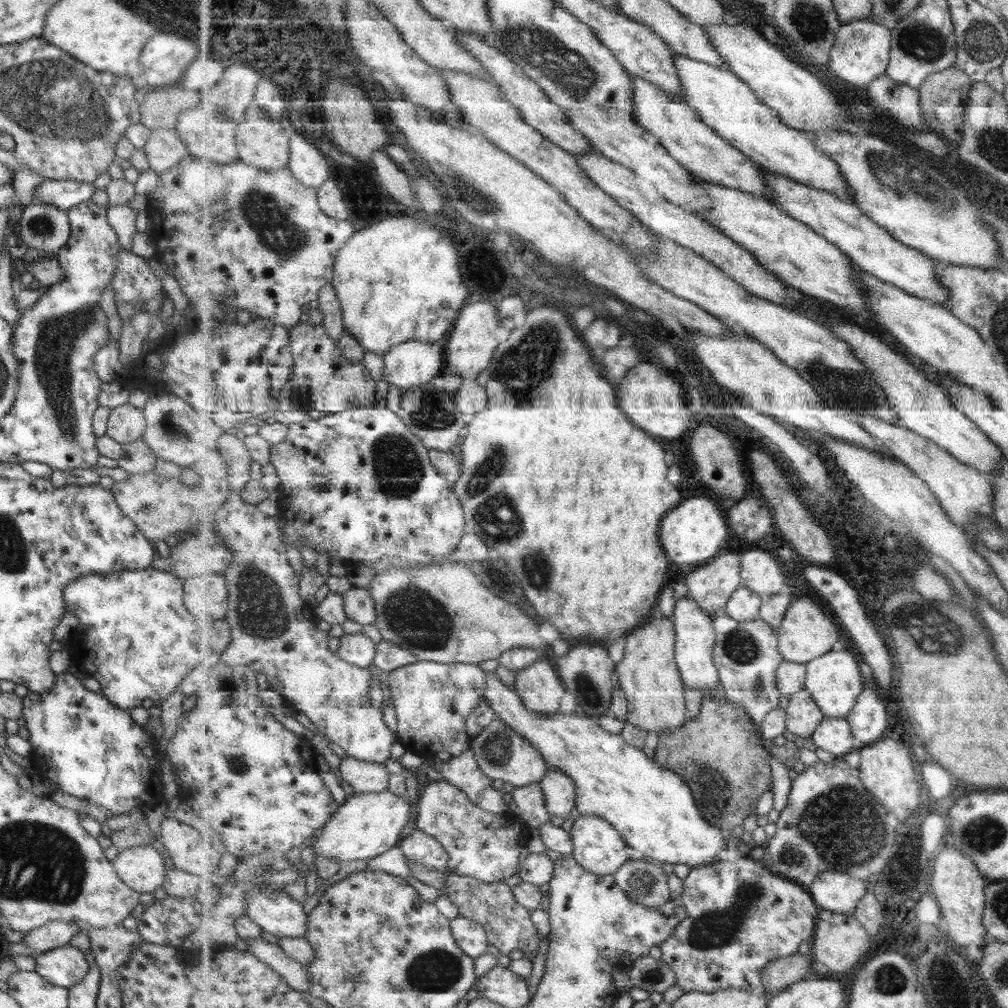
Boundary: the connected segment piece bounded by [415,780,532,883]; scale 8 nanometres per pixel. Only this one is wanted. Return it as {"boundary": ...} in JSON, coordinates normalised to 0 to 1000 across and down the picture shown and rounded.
{"boundary":[[[441,774],[426,776],[415,797],[413,821],[431,829],[441,840],[446,849],[443,865],[494,876],[519,861],[519,856],[515,859],[515,849],[522,845],[528,824],[516,811],[481,804],[467,796],[462,785]]]}

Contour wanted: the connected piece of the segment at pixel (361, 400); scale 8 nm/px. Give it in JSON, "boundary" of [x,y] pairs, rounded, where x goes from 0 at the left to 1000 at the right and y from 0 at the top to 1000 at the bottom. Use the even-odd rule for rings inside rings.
{"boundary":[[[297,320],[289,325],[288,344],[292,350],[292,374],[277,392],[277,407],[271,410],[273,418],[283,421],[316,417],[322,411],[332,411],[352,404],[365,403],[372,397],[374,378],[368,375],[359,359],[350,360],[339,350],[339,344],[323,328],[320,321]]]}

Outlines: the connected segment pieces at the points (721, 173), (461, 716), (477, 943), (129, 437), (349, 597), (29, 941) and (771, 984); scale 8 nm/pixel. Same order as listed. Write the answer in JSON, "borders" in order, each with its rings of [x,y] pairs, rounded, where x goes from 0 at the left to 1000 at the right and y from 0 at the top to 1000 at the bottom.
{"borders":[[[[629,74],[629,119],[654,138],[664,153],[677,161],[689,176],[770,200],[770,190],[760,181],[758,168],[749,158],[741,156],[725,141],[713,136],[696,120],[692,110],[681,101],[672,101],[666,92],[632,74]]],[[[416,656],[382,670],[387,681],[394,712],[395,735],[406,746],[420,754],[431,751],[457,751],[468,742],[462,716],[482,689],[482,668],[466,658]]],[[[455,909],[447,912],[446,918],[451,933],[463,946],[472,951],[474,948],[483,945],[486,935],[483,924],[476,915]]],[[[123,400],[108,408],[104,432],[122,442],[140,434],[143,423],[141,407]]],[[[350,581],[344,587],[340,588],[340,590],[342,605],[346,615],[350,615],[359,621],[374,621],[372,598],[365,583]]],[[[49,914],[39,919],[39,921],[30,923],[27,926],[23,927],[23,934],[37,945],[42,945],[57,939],[66,938],[67,933],[76,925],[79,925],[79,921],[76,918],[68,918],[64,914]]],[[[789,945],[784,949],[771,950],[755,966],[757,985],[765,988],[776,985],[806,964],[808,960],[804,946]]]]}

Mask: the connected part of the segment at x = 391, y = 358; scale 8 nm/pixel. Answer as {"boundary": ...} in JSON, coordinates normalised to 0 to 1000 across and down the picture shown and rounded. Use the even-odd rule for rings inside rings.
{"boundary":[[[442,337],[423,340],[406,338],[392,342],[380,353],[380,376],[399,389],[428,379],[442,359]]]}

